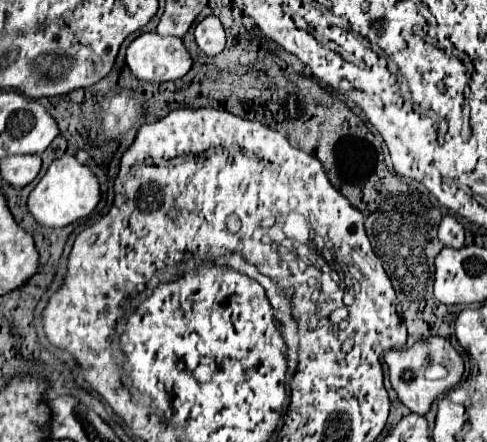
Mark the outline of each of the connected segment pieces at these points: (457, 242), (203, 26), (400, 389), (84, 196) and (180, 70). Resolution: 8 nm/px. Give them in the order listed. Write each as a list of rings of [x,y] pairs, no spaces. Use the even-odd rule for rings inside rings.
[[[446,214],[438,226],[438,238],[444,246],[450,246],[450,248],[462,248],[464,246],[464,228],[462,224]]]
[[[206,16],[202,22],[198,22],[194,34],[196,34],[198,48],[202,52],[206,52],[208,56],[216,56],[224,50],[226,34],[224,34],[224,28],[216,16]]]
[[[430,336],[426,340],[416,342],[414,346],[408,346],[408,348],[388,350],[386,356],[384,356],[384,362],[390,368],[390,382],[392,382],[392,388],[396,390],[396,394],[398,394],[400,402],[410,412],[416,412],[420,416],[426,416],[432,402],[440,394],[454,388],[464,374],[464,360],[452,348],[452,344],[446,338],[440,338],[440,336]]]
[[[62,156],[48,166],[46,174],[30,192],[26,206],[38,224],[48,228],[64,228],[70,222],[88,216],[96,208],[98,200],[100,200],[100,186],[96,176],[86,166],[78,164],[74,156]]]
[[[144,32],[128,46],[126,64],[130,72],[142,82],[168,82],[168,80],[182,78],[190,70],[192,58],[184,48],[182,38],[174,38],[174,36],[162,38],[156,32]]]

